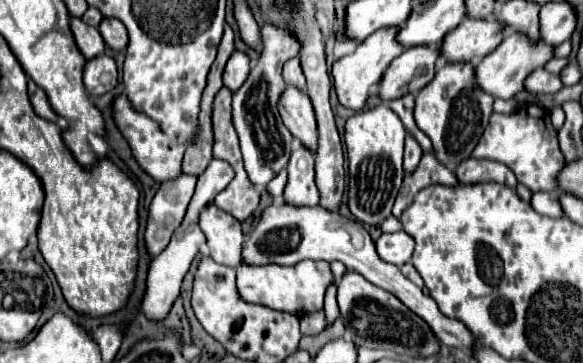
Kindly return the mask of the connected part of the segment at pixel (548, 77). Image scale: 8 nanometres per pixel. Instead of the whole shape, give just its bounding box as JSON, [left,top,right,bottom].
[524,69,562,93]

